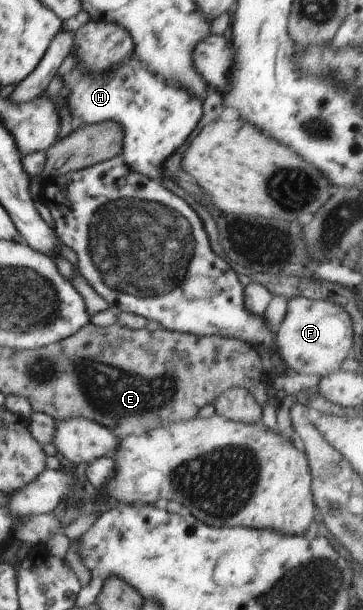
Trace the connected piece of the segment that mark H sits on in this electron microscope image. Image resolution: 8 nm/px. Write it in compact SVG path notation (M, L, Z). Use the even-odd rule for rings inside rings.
M74 49L66 55L66 59L62 61L62 65L58 67L56 76L60 77L63 82L63 92L67 106L75 121L75 125L96 124L104 121L114 121L118 123L123 131L121 155L124 162L130 169L138 171L141 175L154 179L162 177L164 171L164 161L178 151L178 147L184 145L184 141L190 137L192 129L196 129L196 125L202 119L202 101L194 99L190 93L166 85L162 79L158 79L156 75L152 75L152 71L148 73L134 57L124 63L122 67L116 69L116 65L100 75L94 75L92 71L88 71L80 61L78 55L74 53Z

